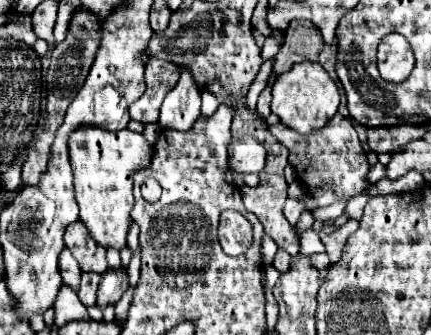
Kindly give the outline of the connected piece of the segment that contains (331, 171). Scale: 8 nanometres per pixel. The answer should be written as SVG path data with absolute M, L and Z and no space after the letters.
M336 113L332 117L332 121L320 130L310 133L310 135L300 135L292 131L292 137L284 139L288 141L288 149L290 149L290 157L288 163L296 169L298 175L306 173L306 185L310 187L318 187L318 205L330 205L338 199L352 199L356 195L360 195L362 191L366 191L368 187L372 187L370 183L366 183L366 173L370 169L366 155L360 147L354 123L346 117L342 117L340 113Z

